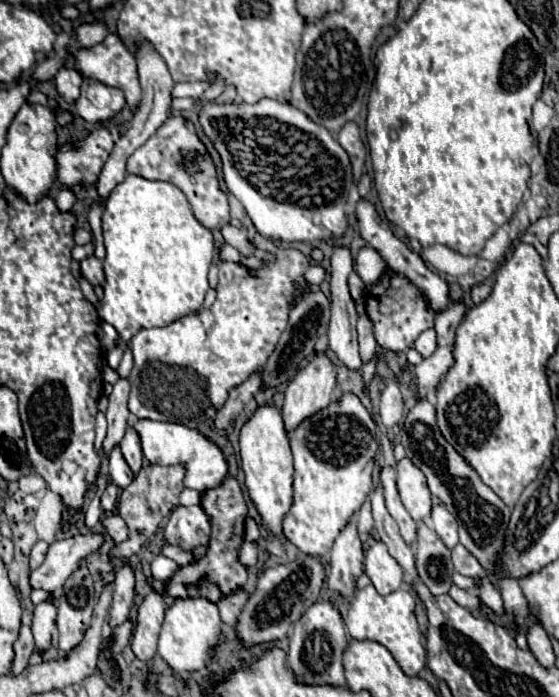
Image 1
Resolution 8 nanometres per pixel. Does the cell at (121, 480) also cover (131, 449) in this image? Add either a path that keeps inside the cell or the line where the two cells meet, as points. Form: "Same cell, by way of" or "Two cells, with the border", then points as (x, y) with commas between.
Two cells, with the border (120, 445), (122, 454), (124, 455), (124, 458), (126, 459), (128, 466), (130, 466), (132, 472), (134, 472), (135, 475)

